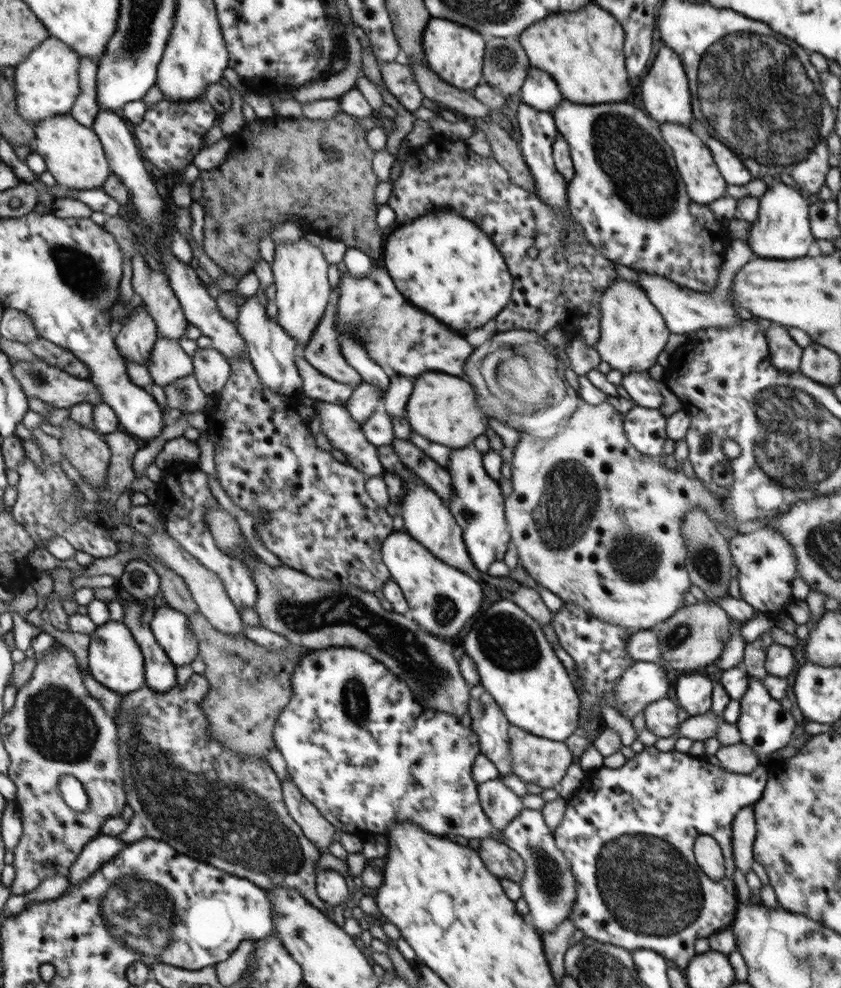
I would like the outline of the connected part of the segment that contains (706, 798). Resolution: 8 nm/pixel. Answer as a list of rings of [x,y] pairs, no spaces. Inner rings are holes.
[[[644,747],[643,751],[636,753],[634,757],[627,759],[626,763],[620,768],[599,767],[598,769],[588,770],[585,773],[585,780],[581,785],[570,795],[564,798],[566,801],[566,810],[562,822],[556,827],[553,832],[556,846],[564,853],[568,859],[572,875],[576,877],[576,904],[572,906],[572,912],[568,916],[576,926],[576,929],[581,930],[586,935],[586,940],[596,940],[600,943],[608,943],[622,947],[627,951],[640,950],[653,951],[661,954],[664,958],[672,960],[679,968],[686,968],[690,964],[690,959],[696,955],[695,943],[697,939],[709,938],[715,933],[728,930],[736,913],[737,890],[734,884],[735,862],[733,859],[733,824],[735,816],[742,807],[753,805],[764,792],[766,786],[767,767],[766,762],[762,762],[750,774],[738,774],[726,771],[721,766],[711,764],[706,758],[691,755],[688,753],[678,752],[672,749],[668,752],[661,752],[656,747]],[[700,835],[713,836],[721,846],[723,858],[725,860],[724,878],[720,881],[714,881],[697,866],[693,848],[696,839]]]

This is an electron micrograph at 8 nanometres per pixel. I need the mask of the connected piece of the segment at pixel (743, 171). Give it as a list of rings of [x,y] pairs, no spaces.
[[[702,134],[702,140],[710,149],[714,162],[728,185],[744,186],[754,179],[746,165],[731,148],[710,135]]]

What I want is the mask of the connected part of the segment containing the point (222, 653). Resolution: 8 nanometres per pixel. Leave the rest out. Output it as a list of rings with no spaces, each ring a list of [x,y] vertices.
[[[146,559],[145,560],[155,571],[156,574],[160,577],[161,580],[161,592],[164,595],[164,600],[167,602],[168,607],[172,607],[174,610],[181,612],[186,615],[188,619],[190,628],[192,632],[196,635],[198,641],[198,650],[199,655],[204,659],[204,664],[206,666],[205,672],[203,675],[207,678],[209,682],[209,691],[205,696],[202,702],[203,711],[206,713],[208,720],[211,724],[211,734],[215,739],[218,739],[226,748],[231,751],[236,751],[241,759],[247,759],[248,757],[258,757],[260,760],[268,760],[268,752],[271,752],[275,748],[275,742],[273,739],[273,728],[275,727],[276,721],[279,718],[279,714],[283,711],[283,708],[289,703],[292,689],[291,689],[291,675],[294,674],[294,666],[298,664],[299,660],[303,658],[304,655],[307,655],[312,649],[305,649],[296,645],[289,643],[289,646],[285,650],[277,650],[274,652],[271,649],[264,648],[263,645],[256,645],[254,641],[248,639],[244,636],[228,636],[223,632],[220,632],[219,629],[216,629],[214,625],[199,611],[199,605],[196,604],[194,597],[191,595],[190,589],[187,587],[187,581],[183,579],[180,575],[177,575],[171,568],[165,567],[165,564],[162,561],[157,561],[156,559]]]

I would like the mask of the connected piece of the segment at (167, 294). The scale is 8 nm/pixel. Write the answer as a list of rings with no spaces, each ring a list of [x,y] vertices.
[[[140,253],[133,256],[130,266],[133,270],[133,296],[146,304],[158,325],[159,336],[178,341],[190,322],[186,322],[182,314],[183,307],[179,297],[174,296],[168,278],[164,274],[154,274],[154,269]]]

